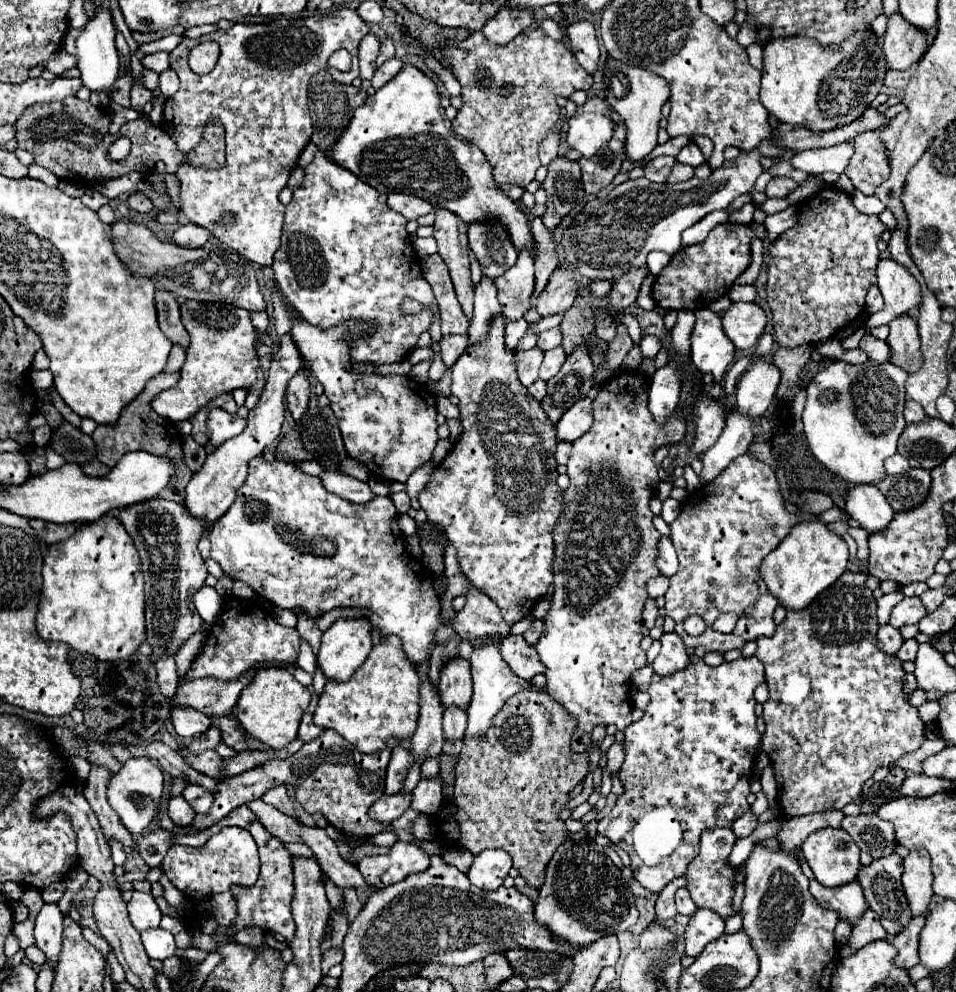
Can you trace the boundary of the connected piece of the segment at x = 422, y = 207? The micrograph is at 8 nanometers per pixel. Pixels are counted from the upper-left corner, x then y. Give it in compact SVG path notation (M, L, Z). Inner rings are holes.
M388 193L388 207L406 219L418 219L432 211L432 205L428 201L406 193Z

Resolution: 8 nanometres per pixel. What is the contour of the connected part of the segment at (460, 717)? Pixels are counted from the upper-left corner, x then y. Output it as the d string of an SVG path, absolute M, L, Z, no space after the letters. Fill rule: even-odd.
M448 707L444 711L444 737L446 741L458 741L464 737L468 725L468 713L458 707Z

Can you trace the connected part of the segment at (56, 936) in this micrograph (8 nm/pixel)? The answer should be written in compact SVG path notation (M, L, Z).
M44 903L36 917L36 927L34 927L36 947L46 955L52 969L56 969L62 949L62 919L64 915L60 913L58 905L52 903L50 905Z

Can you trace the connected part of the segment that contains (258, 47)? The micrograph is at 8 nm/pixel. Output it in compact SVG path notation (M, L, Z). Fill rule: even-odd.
M340 9L332 15L320 19L276 19L270 23L236 23L228 31L214 31L198 39L184 39L170 53L170 67L180 75L179 90L164 103L162 127L176 139L178 147L188 153L200 141L204 125L210 117L218 117L226 129L226 167L218 171L204 171L204 175L176 175L180 179L182 191L182 211L190 223L206 227L216 239L240 253L252 263L272 265L274 251L280 245L284 205L278 201L278 193L286 187L290 173L296 169L298 155L306 147L312 135L312 117L308 111L308 85L310 77L318 71L328 71L338 83L352 83L358 77L358 45L368 35L368 25L352 9ZM204 41L216 41L220 45L220 59L208 75L196 75L188 67L188 53L192 47ZM348 49L352 53L352 69L342 73L328 67L328 57L338 51ZM224 215L234 215L232 223L222 221Z

